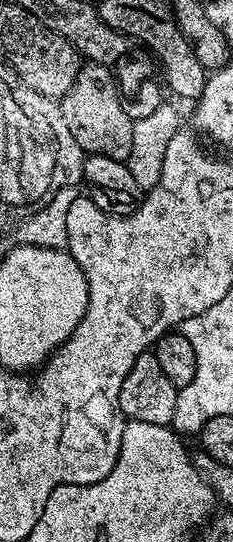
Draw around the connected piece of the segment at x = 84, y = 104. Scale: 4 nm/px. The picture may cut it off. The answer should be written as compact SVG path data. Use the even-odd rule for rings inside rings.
M87 64L80 69L73 88L61 99L65 124L73 132L73 140L84 155L100 154L118 162L126 162L133 152L133 130L136 119L125 105L120 83L115 83L116 71L109 66Z

